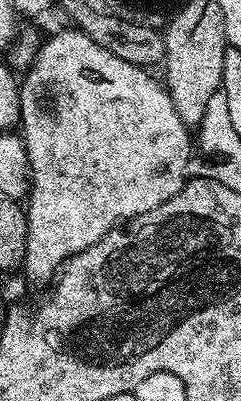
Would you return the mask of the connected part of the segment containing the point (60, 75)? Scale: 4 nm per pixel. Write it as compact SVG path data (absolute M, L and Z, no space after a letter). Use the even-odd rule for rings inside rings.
M77 28L62 30L54 34L50 39L43 41L38 48L38 54L34 57L34 63L25 71L21 79L18 91L20 92L20 137L26 145L26 155L30 161L30 185L28 187L28 201L25 203L26 223L28 224L28 236L26 237L26 260L24 271L26 278L34 286L42 286L53 283L56 275L61 271L62 265L74 254L84 252L84 248L92 248L96 240L100 240L112 228L129 222L131 218L140 216L144 212L152 212L152 208L160 208L164 200L172 200L176 192L180 192L188 181L186 169L190 166L190 146L192 150L192 134L176 112L176 104L172 104L170 94L165 85L153 78L149 69L129 63L128 60L120 60L108 48L96 44L88 35Z

